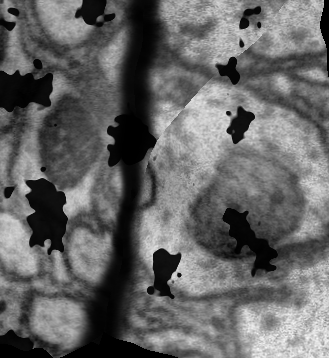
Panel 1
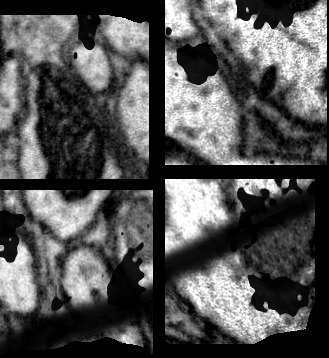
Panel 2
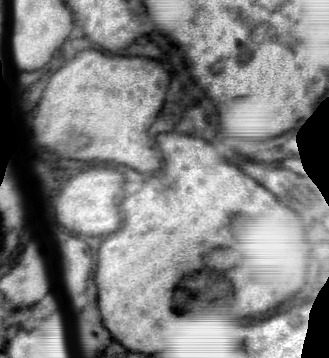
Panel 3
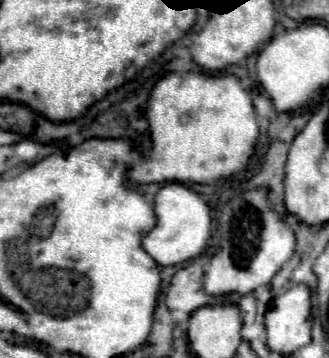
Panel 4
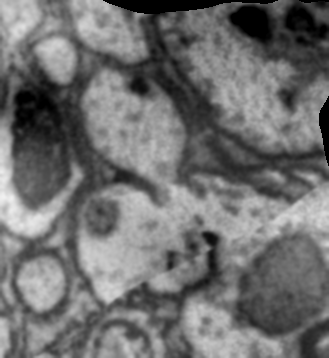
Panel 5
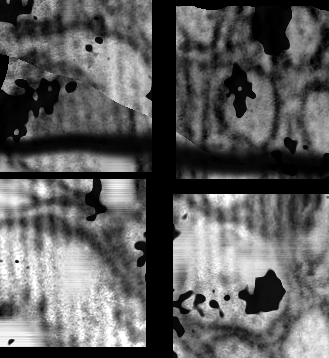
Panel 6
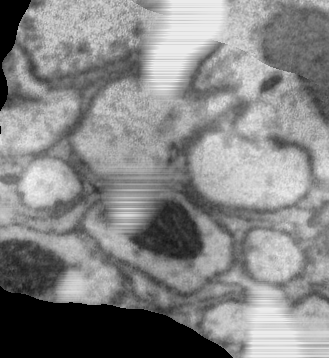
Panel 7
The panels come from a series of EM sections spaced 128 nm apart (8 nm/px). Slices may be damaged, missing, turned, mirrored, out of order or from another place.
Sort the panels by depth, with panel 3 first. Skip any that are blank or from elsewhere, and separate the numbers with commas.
3, 4, 6, 1, 7, 5, 2

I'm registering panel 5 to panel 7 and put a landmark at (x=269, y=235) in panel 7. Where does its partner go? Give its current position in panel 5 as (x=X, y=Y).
(x=65, y=283)

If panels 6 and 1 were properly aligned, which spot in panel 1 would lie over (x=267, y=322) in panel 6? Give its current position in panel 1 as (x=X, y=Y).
(x=116, y=34)

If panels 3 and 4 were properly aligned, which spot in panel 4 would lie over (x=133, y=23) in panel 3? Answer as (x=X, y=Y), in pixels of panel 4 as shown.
(x=202, y=45)

